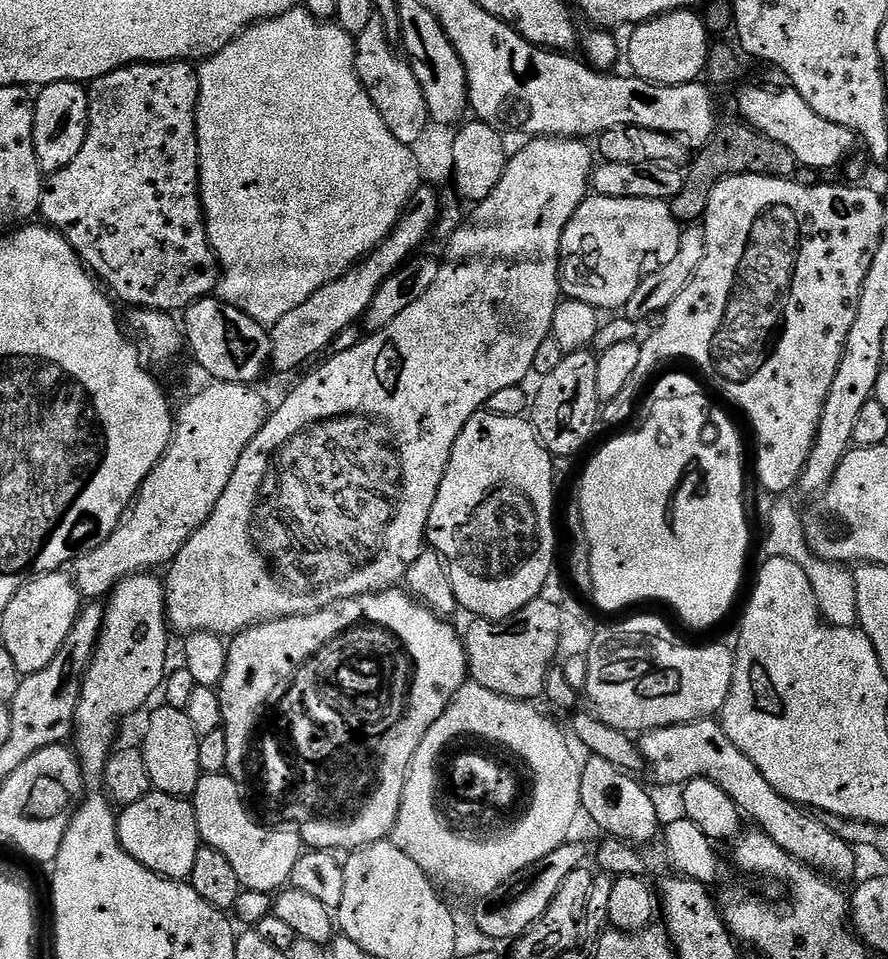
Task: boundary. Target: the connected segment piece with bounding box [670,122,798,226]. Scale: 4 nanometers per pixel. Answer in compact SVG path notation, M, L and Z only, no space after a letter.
M737 122L717 127L711 140L699 149L696 161L684 172L684 185L682 190L671 200L674 218L681 225L687 226L699 221L710 202L710 194L718 182L722 182L731 176L778 176L792 178L797 174L798 165L796 156L786 146L766 138L749 124Z

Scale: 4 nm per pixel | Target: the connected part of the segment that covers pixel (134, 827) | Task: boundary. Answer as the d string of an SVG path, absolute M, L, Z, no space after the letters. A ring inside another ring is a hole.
M155 790L119 813L116 833L126 854L168 880L187 881L194 870L194 858L198 858L198 850L202 847L191 799Z

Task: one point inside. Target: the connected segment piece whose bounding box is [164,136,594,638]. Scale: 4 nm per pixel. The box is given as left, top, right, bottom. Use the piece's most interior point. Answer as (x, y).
(332, 499)

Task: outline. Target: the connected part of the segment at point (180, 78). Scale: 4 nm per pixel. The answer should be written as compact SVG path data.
M173 62L171 64L127 64L125 68L119 68L110 74L106 74L102 78L91 81L91 83L87 85L87 90L88 133L86 134L86 142L82 142L82 150L78 150L78 155L74 157L74 162L70 162L70 166L66 166L62 170L53 172L47 177L45 190L43 194L40 195L39 215L42 217L43 223L47 225L47 227L55 228L60 235L68 239L70 246L75 250L76 255L79 256L84 267L87 268L89 272L99 277L102 281L103 287L107 289L107 291L111 293L111 295L115 297L121 305L123 305L122 303L132 304L128 306L131 306L136 310L150 308L154 312L166 312L169 314L179 313L181 310L190 307L195 300L202 300L205 296L213 295L213 293L217 291L218 281L222 275L222 269L217 261L216 252L210 246L210 242L208 241L208 231L204 225L204 207L200 205L200 151L198 150L198 138L196 137L196 103L200 97L199 71L188 62Z

